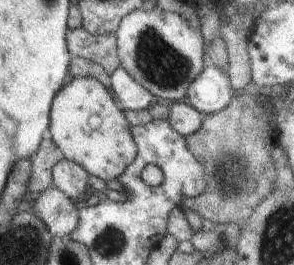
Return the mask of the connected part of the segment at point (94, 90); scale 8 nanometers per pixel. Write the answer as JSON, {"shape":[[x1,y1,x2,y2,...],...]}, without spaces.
{"shape":[[92,75,74,78,62,87,53,99,47,134,56,144,61,157,82,165,89,175,100,177,105,182,122,175,122,171,136,159,137,155,137,147,131,134,131,127,128,126,123,110,119,109,112,98,108,86,100,83]]}

